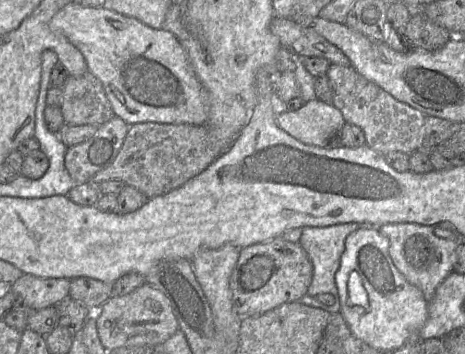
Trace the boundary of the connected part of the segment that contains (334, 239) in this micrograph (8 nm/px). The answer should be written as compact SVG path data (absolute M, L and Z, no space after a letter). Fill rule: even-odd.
M350 222L350 223L342 223L342 224L337 224L337 225L331 225L331 226L327 226L327 227L306 227L306 228L302 228L302 233L301 233L301 237L300 237L300 240L299 240L299 244L300 244L300 245L302 246L302 248L306 251L306 253L307 253L307 255L308 255L308 257L309 257L311 263L312 263L312 267L313 267L312 281L311 281L311 283L310 283L310 286L309 286L309 288L308 288L306 294L309 295L309 296L311 296L311 297L314 297L314 296L316 296L316 295L318 295L318 294L325 294L325 293L328 293L328 294L331 294L331 295L333 296L333 298L334 298L334 303L331 304L331 305L326 305L326 304L324 304L322 301L319 301L319 302L321 302L321 305L312 306L312 305L309 304L309 303L305 303L305 302L303 301L303 297L300 298L299 300L297 300L297 302L302 303L302 304L305 304L305 305L308 305L308 306L311 306L311 307L315 307L315 308L319 308L319 309L325 310L325 311L327 311L327 312L330 313L330 314L332 314L332 313L337 313L337 312L340 313L340 309L341 309L341 308L340 308L340 299L339 299L338 290L337 290L336 283L335 283L335 274L336 274L336 272L337 272L337 270L338 270L338 268L339 268L339 265L340 265L340 260L341 260L341 256L342 256L342 254L343 254L343 252L344 252L344 249L345 249L345 240L346 240L347 236L348 236L350 233L352 233L352 232L356 231L357 229L359 229L361 226L370 226L370 225L368 225L368 224L359 224L359 223L351 223L351 222Z

